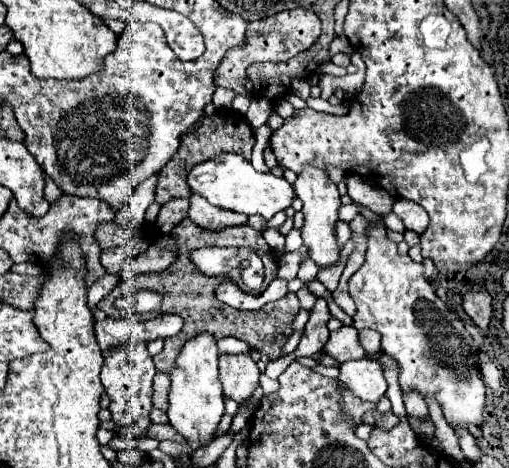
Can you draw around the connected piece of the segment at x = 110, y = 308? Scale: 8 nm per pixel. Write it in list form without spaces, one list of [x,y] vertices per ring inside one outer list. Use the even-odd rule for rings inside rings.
[[[105,296],[97,306],[109,316],[109,318],[123,318],[123,314],[121,314],[121,310],[117,310],[115,306],[113,306],[113,302],[115,302],[115,298],[109,298],[109,296]]]

